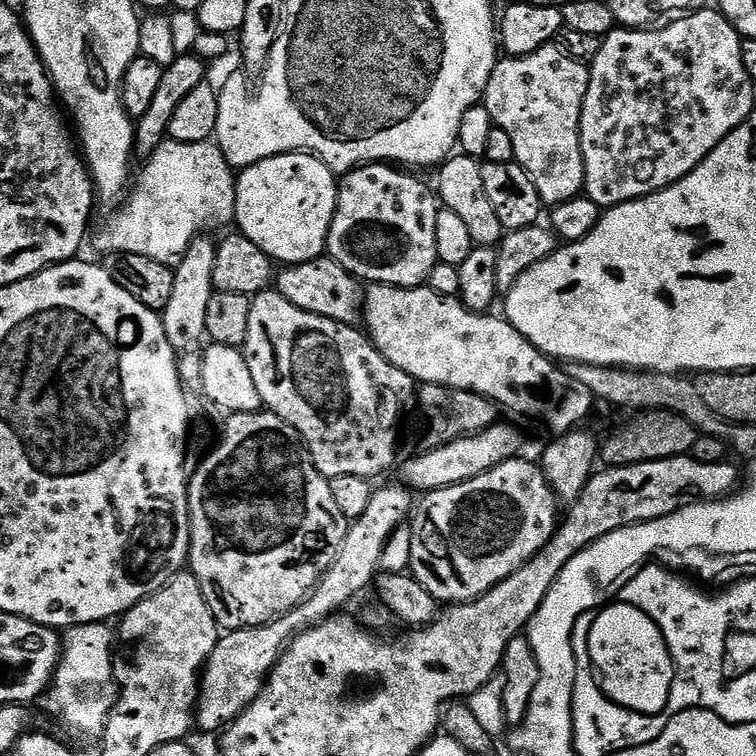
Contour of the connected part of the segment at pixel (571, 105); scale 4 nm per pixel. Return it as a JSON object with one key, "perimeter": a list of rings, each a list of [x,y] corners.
{"perimeter":[[[555,43],[547,44],[529,56],[508,56],[497,59],[490,82],[486,86],[482,103],[490,114],[493,125],[506,134],[514,145],[515,163],[520,164],[530,174],[534,187],[538,189],[540,203],[555,206],[570,202],[584,192],[584,159],[580,145],[580,119],[582,102],[588,89],[589,65],[562,54]]]}

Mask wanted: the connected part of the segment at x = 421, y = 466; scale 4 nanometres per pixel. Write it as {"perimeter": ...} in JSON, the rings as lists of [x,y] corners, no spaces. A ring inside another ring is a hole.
{"perimeter":[[[497,422],[473,436],[464,436],[461,440],[455,440],[429,452],[412,454],[404,464],[402,480],[409,489],[427,494],[439,488],[461,484],[470,478],[478,478],[478,474],[486,474],[494,466],[517,459],[520,455],[519,430],[512,424]]]}

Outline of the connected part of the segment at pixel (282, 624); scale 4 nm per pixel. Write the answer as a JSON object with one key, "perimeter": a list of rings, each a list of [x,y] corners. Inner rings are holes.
{"perimeter":[[[397,482],[397,484],[388,484],[385,488],[377,487],[375,491],[372,493],[372,497],[370,498],[370,506],[366,506],[366,514],[362,514],[362,518],[358,518],[357,520],[351,521],[348,526],[348,533],[346,534],[346,538],[342,542],[342,546],[338,550],[338,554],[334,558],[334,562],[330,566],[330,570],[316,583],[315,588],[312,589],[310,595],[304,599],[304,601],[297,606],[296,608],[292,608],[289,612],[284,613],[284,615],[277,618],[277,620],[271,620],[268,624],[263,624],[262,626],[258,626],[257,628],[239,628],[237,632],[228,632],[227,634],[221,635],[220,641],[216,643],[214,646],[214,650],[210,654],[210,658],[204,663],[204,671],[200,673],[200,686],[198,689],[198,695],[196,697],[196,707],[194,709],[194,724],[197,729],[201,728],[204,732],[216,732],[219,733],[221,730],[228,727],[232,721],[237,720],[239,716],[244,713],[245,709],[252,704],[254,698],[257,697],[257,694],[264,688],[264,682],[268,679],[268,675],[272,672],[273,666],[280,661],[280,655],[284,652],[284,649],[287,648],[288,643],[295,637],[299,632],[305,632],[306,629],[314,627],[316,624],[321,624],[322,621],[327,620],[329,616],[337,615],[341,610],[347,609],[344,608],[348,603],[351,602],[352,599],[355,598],[356,595],[359,594],[360,591],[363,590],[364,587],[371,585],[373,581],[375,581],[378,575],[378,569],[380,567],[380,559],[382,558],[383,548],[387,544],[387,540],[391,538],[397,528],[401,527],[409,519],[410,513],[414,508],[414,500],[412,504],[412,496],[413,493],[409,491],[407,487],[403,483]]]}

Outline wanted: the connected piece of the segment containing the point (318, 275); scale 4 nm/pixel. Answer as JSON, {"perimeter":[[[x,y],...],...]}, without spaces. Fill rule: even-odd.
{"perimeter":[[[330,258],[307,260],[301,264],[281,267],[274,276],[274,288],[294,306],[339,324],[356,326],[364,318],[364,293],[361,281]],[[281,271],[281,272],[280,272]]]}

